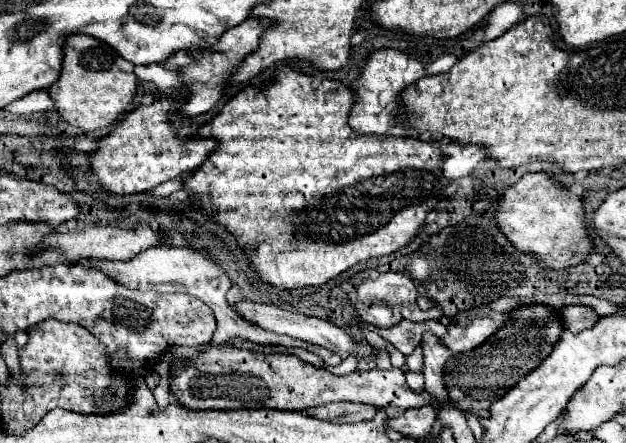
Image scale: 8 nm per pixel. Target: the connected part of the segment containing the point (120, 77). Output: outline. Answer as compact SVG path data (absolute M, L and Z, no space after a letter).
M70 36L64 44L62 74L48 92L66 122L84 132L94 132L106 130L124 116L124 110L136 96L136 86L138 78L134 74L134 66L120 58L116 50L92 36Z

